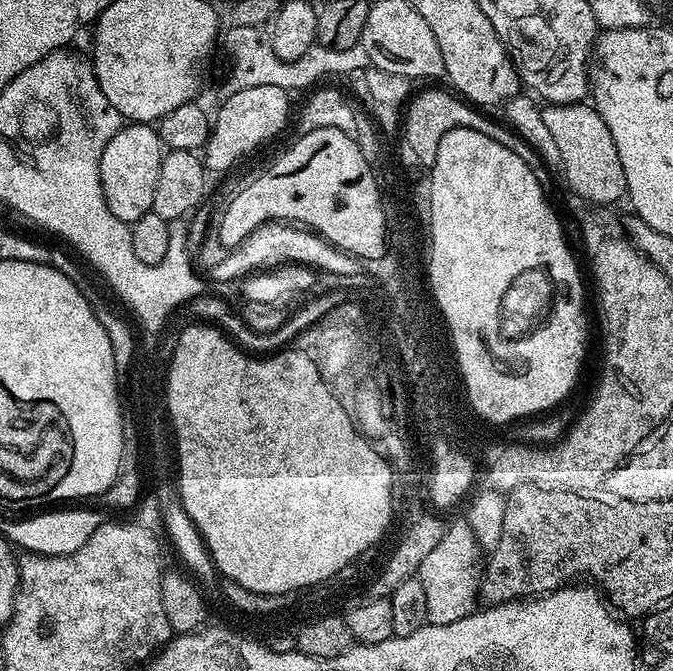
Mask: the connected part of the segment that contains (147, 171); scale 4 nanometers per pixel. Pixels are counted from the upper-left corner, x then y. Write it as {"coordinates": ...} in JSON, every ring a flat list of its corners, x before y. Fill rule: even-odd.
{"coordinates":[[125,123,110,138,106,150,102,150,100,163,100,181,106,202,110,206,110,214,123,224,131,226,152,210,154,202,154,186,158,186,158,170,162,166,162,158,166,145,160,139,160,133,152,124]]}

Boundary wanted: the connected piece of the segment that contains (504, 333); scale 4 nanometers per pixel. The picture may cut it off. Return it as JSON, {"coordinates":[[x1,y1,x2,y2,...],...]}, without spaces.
{"coordinates":[[532,264,532,268,520,268,520,272,504,284,500,300,496,300,496,340,512,348,512,344,532,340,536,332,552,328,552,316,556,316,556,308,560,308,568,296,572,296,572,288,568,288,568,284,560,284,560,280,552,276,552,264]]}

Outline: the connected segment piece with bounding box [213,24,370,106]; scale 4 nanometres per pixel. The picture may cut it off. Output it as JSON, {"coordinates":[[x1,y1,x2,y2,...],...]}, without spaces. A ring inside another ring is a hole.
{"coordinates":[[231,25,231,29,228,29,223,33,222,40,226,42,227,48,230,50,230,58,232,60,232,66,230,68,230,80,224,83,214,94,213,103,220,105,222,102,230,98,231,95,236,94,240,90,246,90,247,87,253,86,281,86,283,89,289,92,295,92,306,88,316,83,319,78,328,76,330,74,340,74,340,76,348,75,351,70,366,69,370,66,369,54,366,53,366,48,361,44,355,44,349,50,330,50,328,47,322,47,320,45,313,45,310,50,306,50,305,54,302,54,300,58,292,60,282,60,274,54,272,46,271,33,260,27,259,25]]}

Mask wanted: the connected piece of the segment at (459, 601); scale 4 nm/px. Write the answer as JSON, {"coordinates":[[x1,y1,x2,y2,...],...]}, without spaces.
{"coordinates":[[460,522,453,528,449,527,444,533,438,546,431,550,424,561,421,562,418,578,422,582,422,590,426,590,426,610,429,624,449,624,458,622,458,618,466,618,470,613,477,611,480,582,482,579,482,549,475,540,467,523]]}

